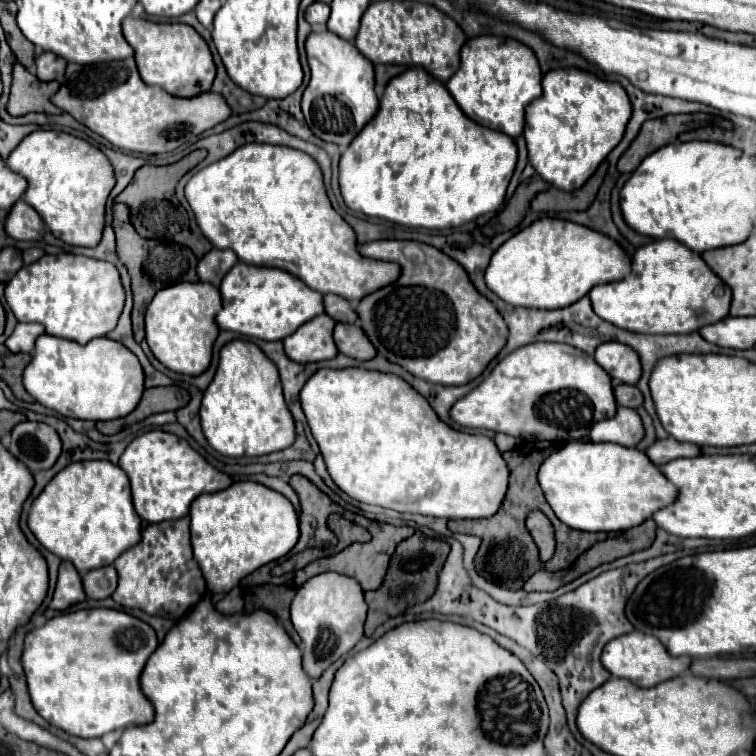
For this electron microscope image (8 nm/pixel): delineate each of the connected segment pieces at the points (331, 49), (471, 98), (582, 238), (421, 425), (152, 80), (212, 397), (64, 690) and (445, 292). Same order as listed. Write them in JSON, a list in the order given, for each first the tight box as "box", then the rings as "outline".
[{"box":[301,30,379,148],"outline":[[[327,30],[311,32],[305,48],[311,68],[311,80],[301,100],[307,126],[317,138],[347,148],[379,108],[373,64],[361,56],[353,42],[339,40],[339,36]]]},{"box":[447,36,541,138],"outline":[[[475,36],[461,48],[461,68],[447,80],[447,88],[471,120],[517,138],[525,126],[525,106],[541,96],[541,68],[533,50],[519,40]]]},{"box":[485,218,631,310],"outline":[[[539,218],[497,248],[485,282],[507,304],[551,310],[581,300],[597,284],[623,280],[627,272],[631,258],[613,238],[569,220]]]},{"box":[301,368,509,520],"outline":[[[323,368],[303,386],[301,406],[311,432],[319,442],[331,478],[343,492],[359,502],[451,520],[489,518],[499,510],[505,498],[509,468],[497,444],[483,434],[467,434],[447,426],[439,416],[435,416],[435,410],[427,400],[401,376],[365,368]]]},{"box":[123,16,215,98],"outline":[[[127,16],[123,20],[123,36],[133,46],[139,74],[147,84],[161,86],[169,94],[181,96],[181,98],[183,96],[191,98],[191,96],[197,96],[199,92],[211,90],[211,84],[213,84],[213,78],[215,78],[215,62],[213,62],[213,56],[211,56],[207,42],[203,40],[203,36],[193,26],[187,26],[187,24],[157,24],[157,22],[151,22],[151,20]]]},{"box":[199,340,295,456],"outline":[[[233,340],[221,348],[217,374],[205,390],[199,414],[205,438],[225,456],[261,456],[295,442],[295,420],[285,404],[279,372],[249,340]]]},{"box":[23,608,155,738],"outline":[[[109,608],[77,610],[47,620],[41,628],[35,628],[25,638],[23,668],[27,674],[27,686],[37,712],[53,726],[81,738],[97,738],[111,730],[127,728],[133,724],[149,724],[153,720],[153,704],[141,692],[139,676],[147,658],[155,652],[155,630],[143,620]]]},{"box":[355,240,507,386],"outline":[[[375,240],[359,250],[367,258],[397,262],[403,268],[395,284],[365,296],[355,308],[377,354],[435,384],[459,386],[481,376],[507,342],[507,324],[495,304],[477,292],[465,268],[423,242]]]}]

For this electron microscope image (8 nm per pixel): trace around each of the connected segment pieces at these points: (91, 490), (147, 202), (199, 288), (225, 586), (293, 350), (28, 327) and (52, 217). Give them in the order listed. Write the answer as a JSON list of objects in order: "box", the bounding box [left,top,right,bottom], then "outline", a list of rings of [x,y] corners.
[{"box":[27,460,141,574],"outline":[[[109,460],[73,462],[63,468],[35,498],[27,524],[49,552],[73,562],[79,574],[113,564],[141,536],[141,520],[131,502],[129,478]]]},{"box":[115,150,213,258],"outline":[[[195,150],[183,160],[171,164],[171,166],[141,166],[129,186],[115,198],[115,202],[123,202],[131,208],[131,224],[143,238],[167,238],[173,242],[179,242],[183,246],[189,246],[197,258],[205,256],[213,246],[207,238],[195,236],[189,228],[189,216],[179,208],[179,200],[175,198],[175,186],[181,180],[183,174],[187,174],[193,166],[197,166],[207,156],[207,150]]]},{"box":[145,282,221,376],"outline":[[[179,282],[159,290],[145,314],[147,342],[157,360],[179,374],[197,376],[205,372],[213,358],[213,342],[219,336],[219,326],[215,324],[219,308],[221,292],[207,282]]]},{"box":[191,482,299,593],"outline":[[[235,482],[223,492],[203,494],[191,504],[191,544],[193,556],[199,562],[203,576],[207,580],[207,588],[211,593],[229,592],[239,584],[241,578],[251,574],[253,570],[269,564],[273,560],[283,558],[299,540],[299,516],[293,504],[279,492],[259,484],[259,482]]]},{"box":[283,314,339,364],"outline":[[[329,314],[309,320],[295,334],[283,340],[287,356],[299,364],[335,358],[339,350],[333,340],[333,328],[335,320]]]},{"box":[5,324,43,352],"outline":[[[17,324],[15,332],[7,338],[5,346],[11,352],[33,352],[35,340],[43,334],[41,324]]]},{"box":[7,130,115,246],"outline":[[[37,130],[21,140],[19,148],[15,148],[15,152],[11,152],[11,156],[7,158],[7,166],[27,178],[29,188],[25,192],[25,198],[43,216],[43,222],[57,238],[73,246],[97,246],[101,242],[105,228],[105,204],[115,186],[115,174],[111,162],[99,148],[67,132]]]}]

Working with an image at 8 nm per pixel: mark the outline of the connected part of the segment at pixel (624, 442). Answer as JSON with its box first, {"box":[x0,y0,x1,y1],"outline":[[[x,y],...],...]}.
{"box":[593,408,645,446],"outline":[[[619,408],[617,414],[609,420],[603,420],[593,426],[593,442],[615,442],[621,446],[637,446],[645,436],[645,428],[637,410]]]}

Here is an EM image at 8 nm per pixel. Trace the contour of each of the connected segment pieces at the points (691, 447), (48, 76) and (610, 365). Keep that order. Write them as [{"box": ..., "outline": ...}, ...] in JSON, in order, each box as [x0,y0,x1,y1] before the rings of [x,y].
[{"box":[647,438,701,466],"outline":[[[675,438],[667,440],[657,440],[653,446],[647,448],[647,456],[655,466],[665,466],[669,460],[677,458],[689,458],[689,456],[699,456],[701,448],[689,442],[677,442]]]},{"box":[35,52,67,82],"outline":[[[39,52],[35,64],[37,64],[37,78],[43,82],[61,80],[65,76],[67,62],[61,56],[55,56],[53,52]]]},{"box":[595,342,641,384],"outline":[[[605,342],[595,350],[597,364],[613,378],[625,384],[637,384],[641,378],[641,360],[633,348],[619,342]]]}]

